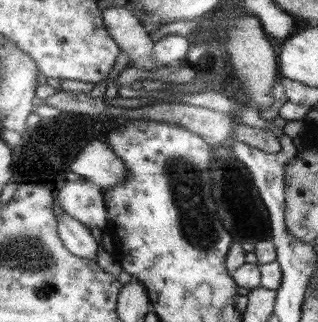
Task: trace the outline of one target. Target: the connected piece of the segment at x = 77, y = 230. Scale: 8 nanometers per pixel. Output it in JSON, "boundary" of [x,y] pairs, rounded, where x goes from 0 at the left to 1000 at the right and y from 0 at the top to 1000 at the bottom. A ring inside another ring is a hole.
{"boundary":[[[189,649],[189,665],[173,665],[179,683],[179,724],[195,748],[195,758],[220,786],[233,789],[252,804],[302,804],[311,789],[318,767],[308,748],[296,742],[286,711],[245,683],[226,677],[226,671],[208,665],[195,649]]]}

